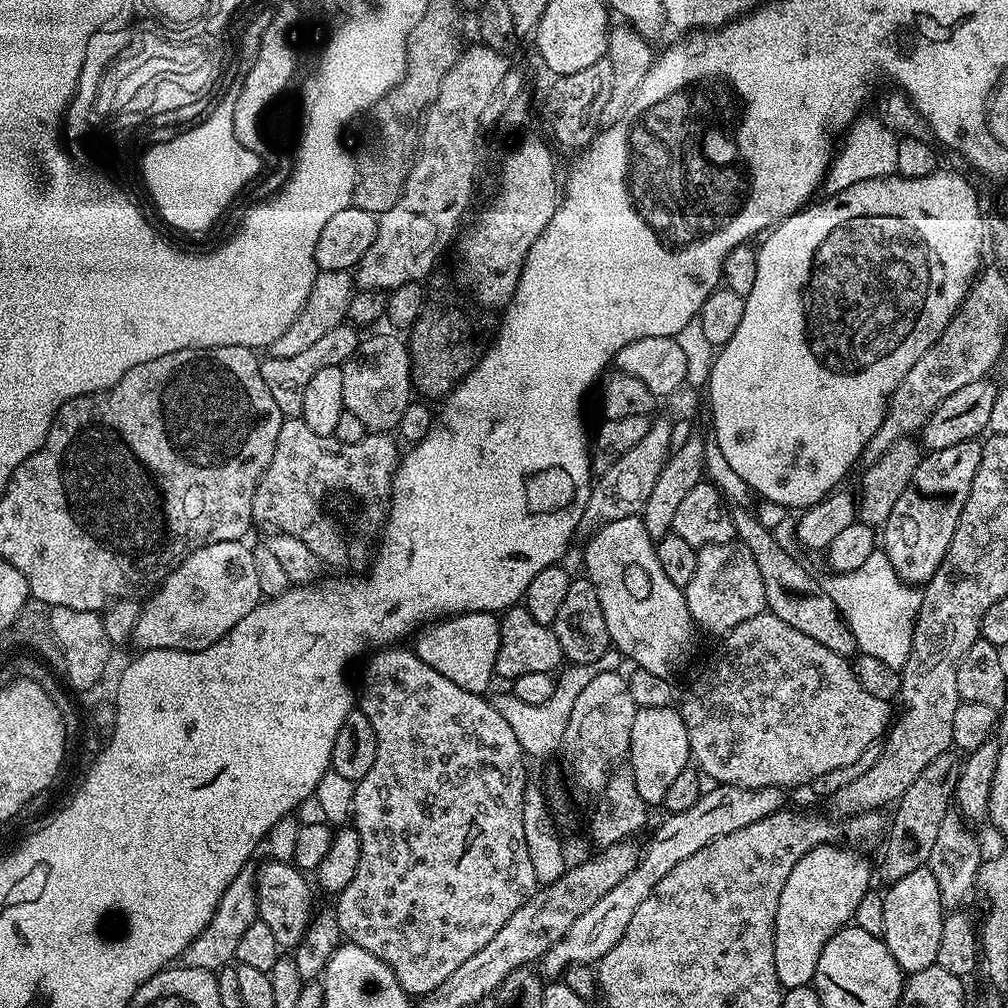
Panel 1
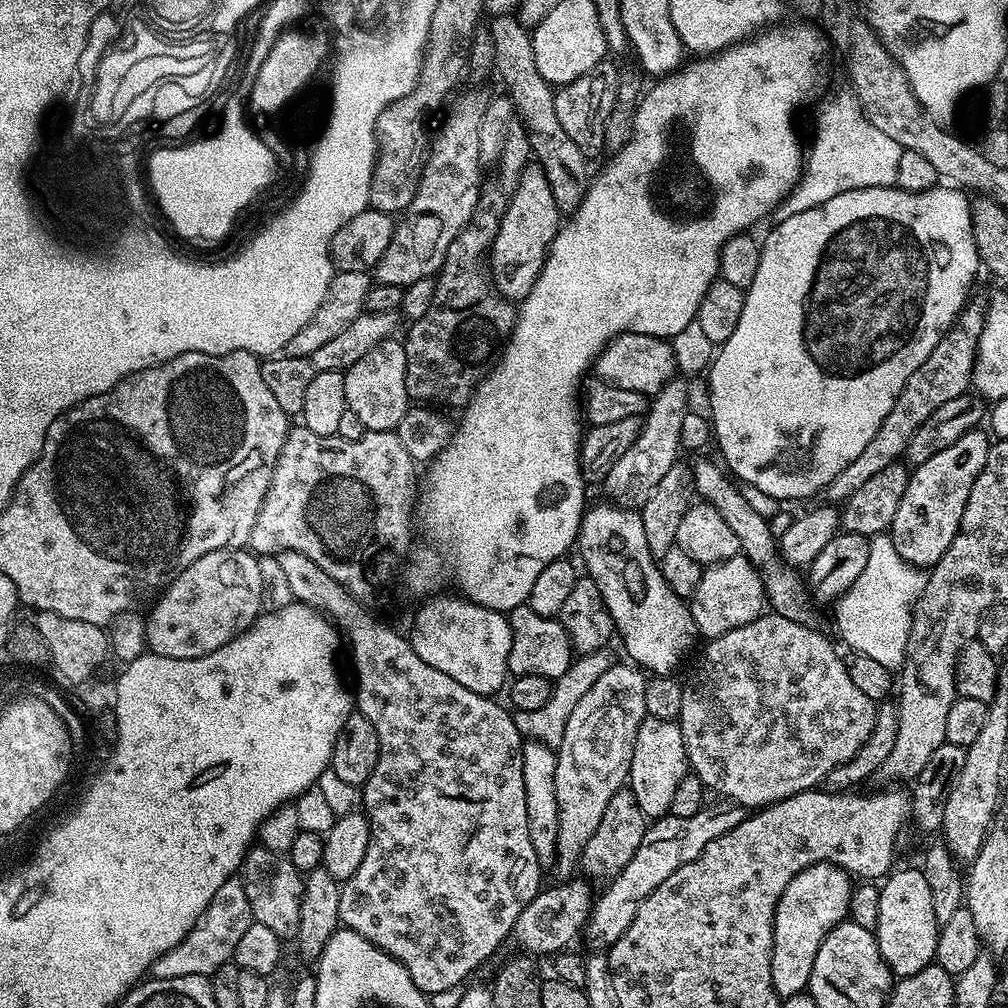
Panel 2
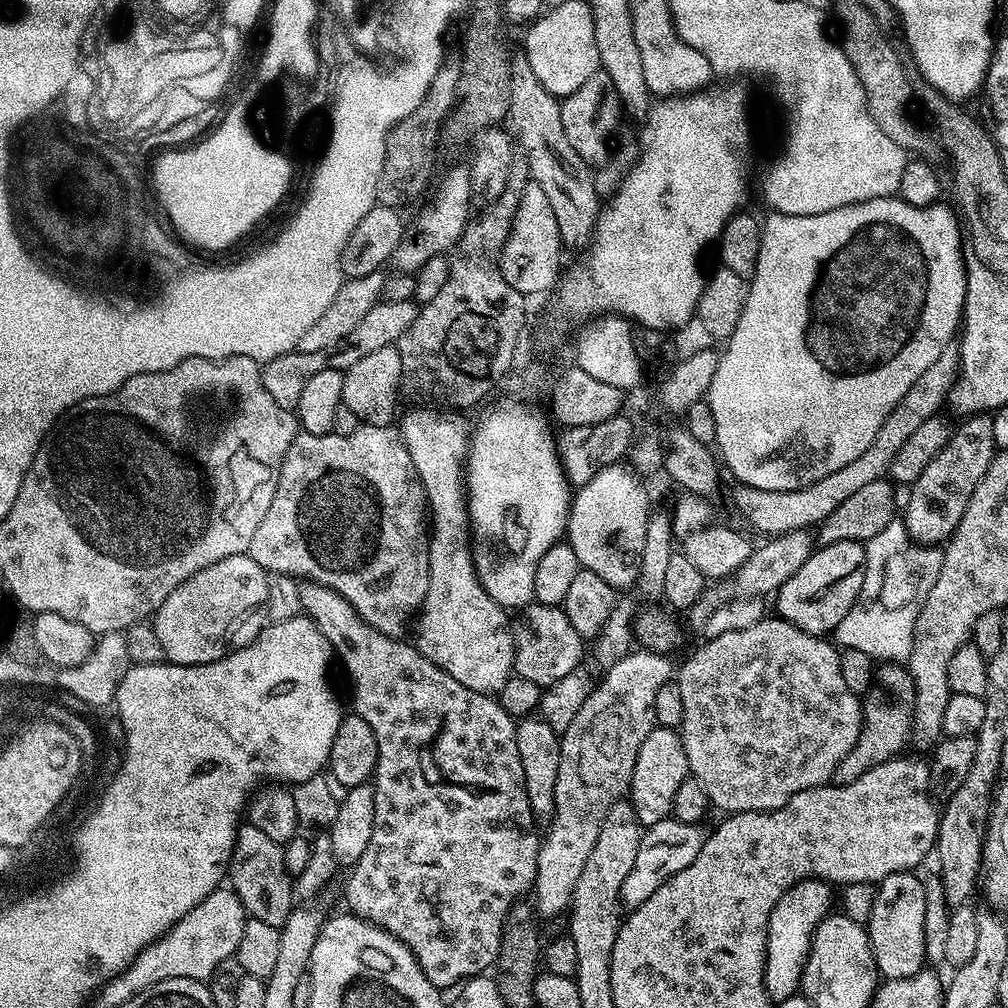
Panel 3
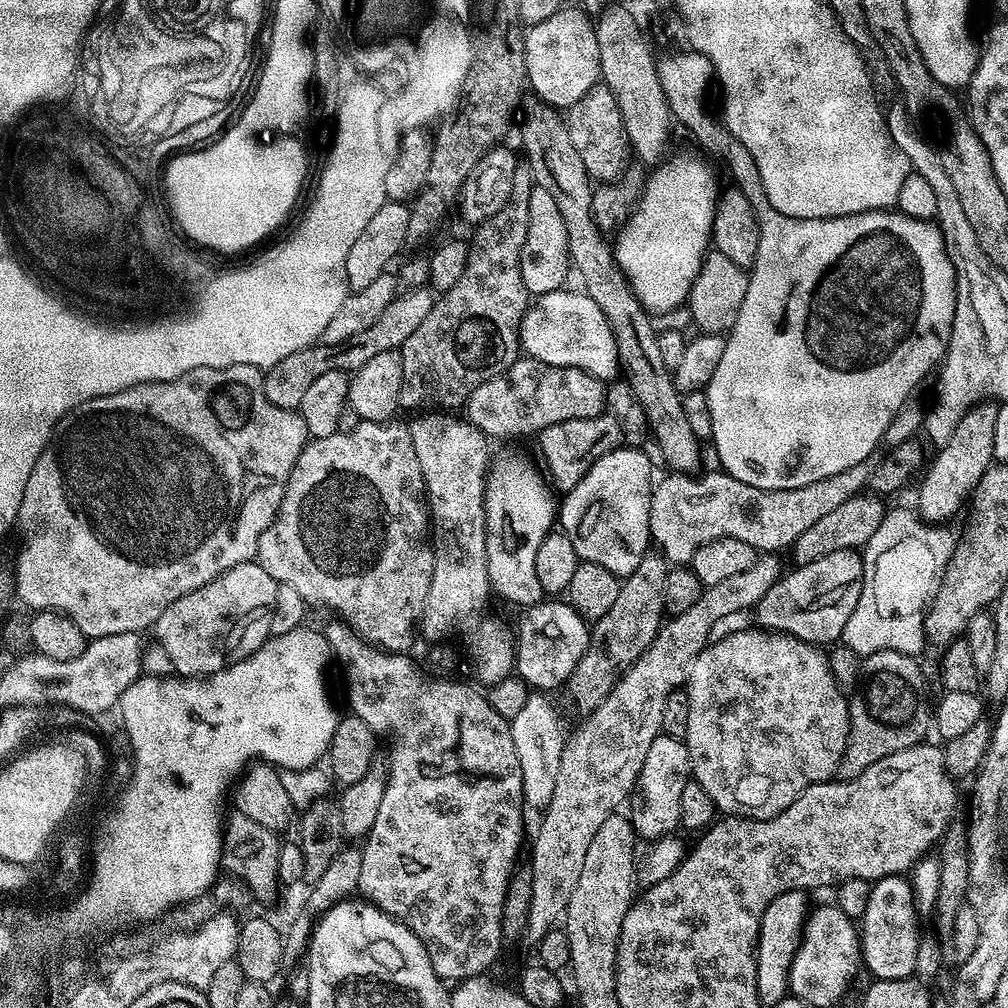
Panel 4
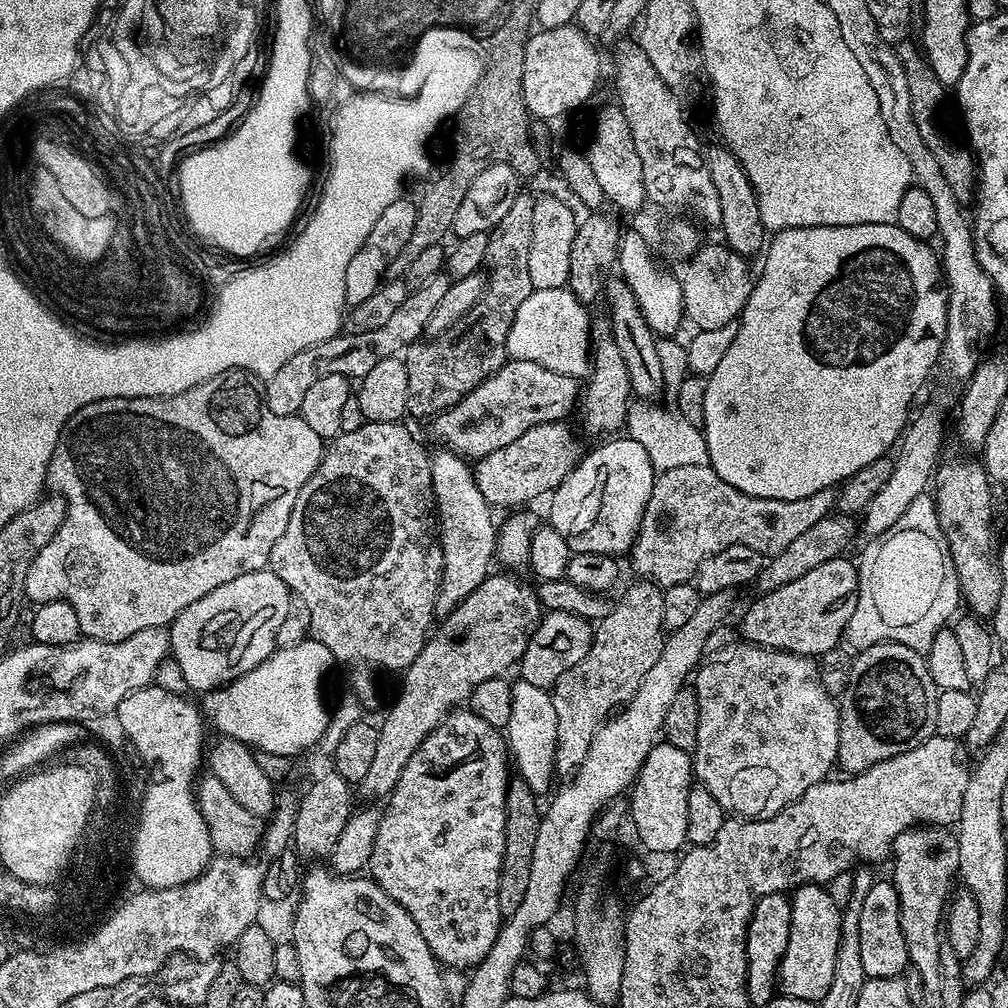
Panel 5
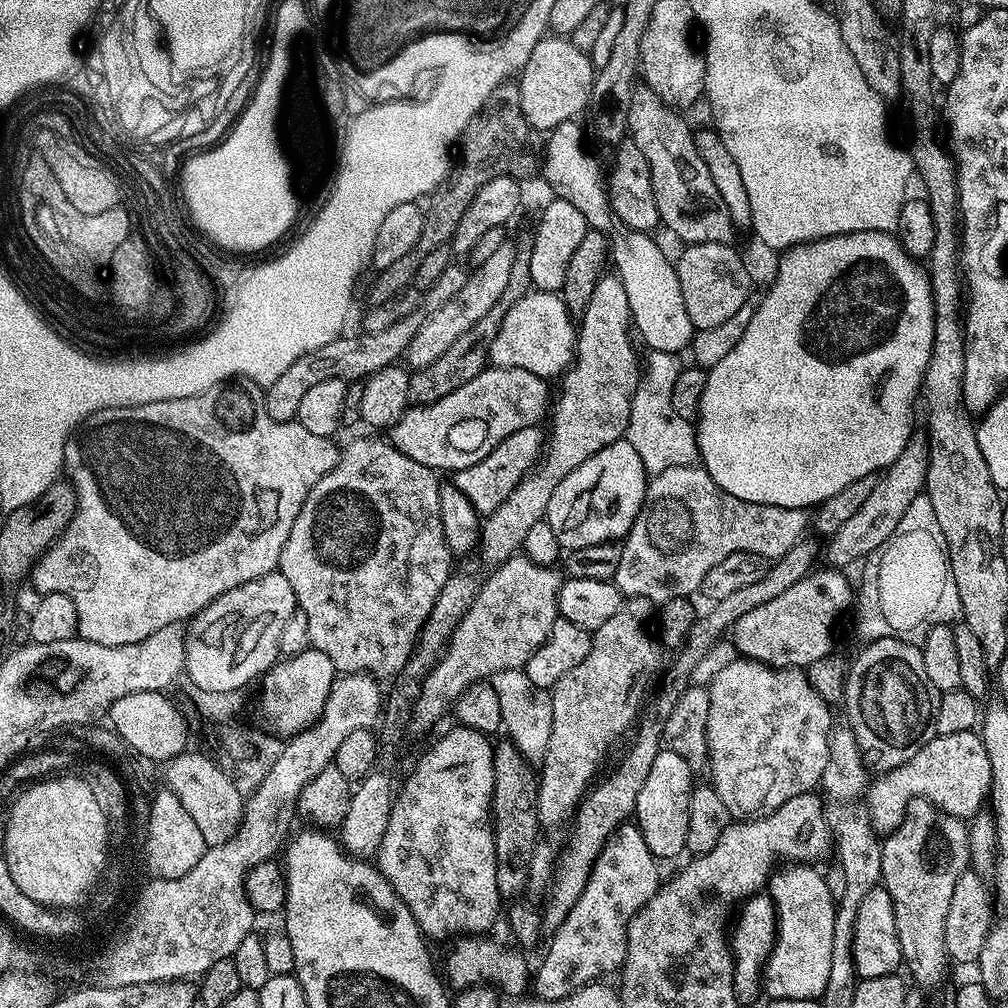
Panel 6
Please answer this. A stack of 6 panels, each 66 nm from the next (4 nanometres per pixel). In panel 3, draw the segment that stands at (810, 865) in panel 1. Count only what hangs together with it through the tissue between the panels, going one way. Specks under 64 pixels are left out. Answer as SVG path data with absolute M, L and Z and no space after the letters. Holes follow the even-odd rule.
M803 880L794 885L774 906L768 923L768 937L764 951L764 981L768 997L779 1002L800 992L800 979L804 973L804 963L812 948L816 928L829 915L834 904L834 892L825 881Z

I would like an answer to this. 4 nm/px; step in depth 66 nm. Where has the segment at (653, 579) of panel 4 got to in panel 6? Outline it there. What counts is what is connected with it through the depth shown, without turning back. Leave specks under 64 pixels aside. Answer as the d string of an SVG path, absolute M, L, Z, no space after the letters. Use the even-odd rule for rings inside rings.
M634 596L625 599L618 614L609 618L604 625L592 633L590 654L558 678L558 682L551 688L553 700L553 725L550 731L550 742L546 747L545 756L538 768L538 818L541 829L556 828L559 824L567 825L573 819L577 805L583 799L584 793L589 791L590 785L597 779L601 771L600 763L608 752L608 747L637 723L642 712L640 699L648 688L648 679L661 667L661 645L657 637L648 629L648 623L654 620L654 605L652 601Z

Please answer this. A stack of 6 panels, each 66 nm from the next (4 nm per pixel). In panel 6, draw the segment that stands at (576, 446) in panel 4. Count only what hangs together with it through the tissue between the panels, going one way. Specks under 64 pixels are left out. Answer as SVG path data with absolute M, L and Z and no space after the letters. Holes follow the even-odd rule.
M539 427L515 431L505 441L498 443L486 458L455 473L454 485L477 513L487 514L498 510L498 506L510 498L518 482L537 467L546 448L545 433L540 431Z

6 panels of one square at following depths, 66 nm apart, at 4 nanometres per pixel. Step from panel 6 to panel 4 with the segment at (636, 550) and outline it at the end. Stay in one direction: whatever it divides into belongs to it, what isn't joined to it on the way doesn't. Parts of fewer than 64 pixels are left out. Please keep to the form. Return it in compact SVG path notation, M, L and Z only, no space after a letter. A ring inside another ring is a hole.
M865 462L858 466L850 466L850 470L842 470L842 474L834 474L830 478L822 478L822 482L810 482L810 486L798 486L794 490L758 490L758 486L746 486L746 482L738 482L738 478L728 475L727 472L721 470L719 472L707 472L703 474L689 474L686 472L672 472L655 481L652 490L652 501L650 502L650 526L648 531L650 533L650 540L653 545L660 544L658 548L659 555L663 556L672 566L688 566L692 563L692 556L697 548L703 544L709 544L715 540L724 540L726 538L734 538L738 542L746 542L751 548L755 548L757 553L760 554L780 554L784 551L791 549L792 544L797 538L801 536L810 526L814 526L814 522L818 522L825 516L831 514L838 506L842 506L842 502L850 502L850 498L861 495L868 485L868 479L872 473L872 464Z

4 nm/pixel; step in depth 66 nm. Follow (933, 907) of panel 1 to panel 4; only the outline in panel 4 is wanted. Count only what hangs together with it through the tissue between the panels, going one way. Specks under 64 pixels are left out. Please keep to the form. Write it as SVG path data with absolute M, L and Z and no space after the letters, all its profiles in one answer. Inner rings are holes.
M903 875L887 876L875 881L870 890L870 902L866 902L866 914L858 921L860 933L860 954L865 969L869 968L871 974L878 980L907 980L916 971L915 962L918 959L918 946L922 932L916 926L918 913L914 894L912 893L912 881Z

